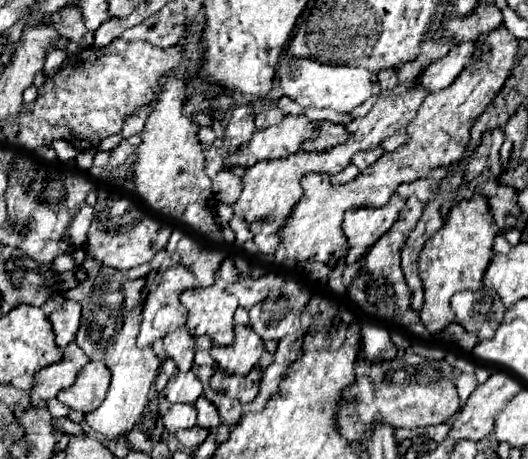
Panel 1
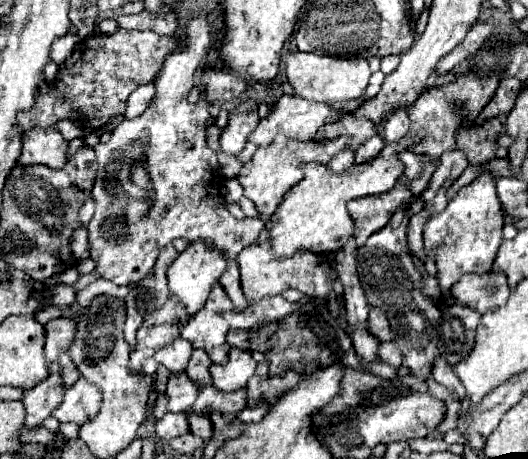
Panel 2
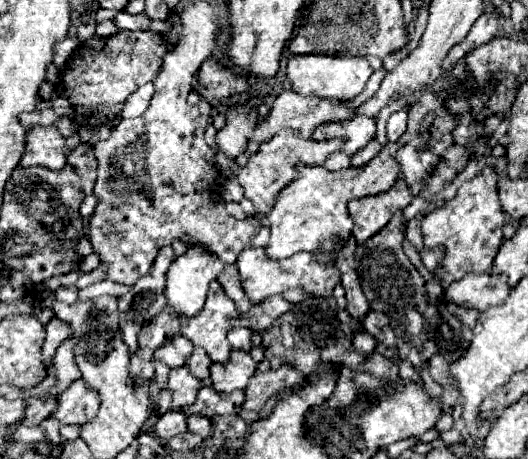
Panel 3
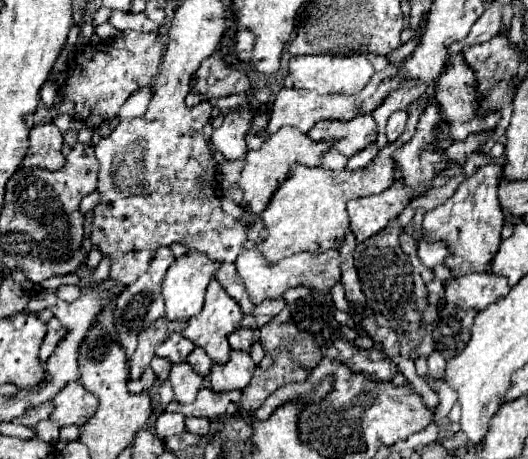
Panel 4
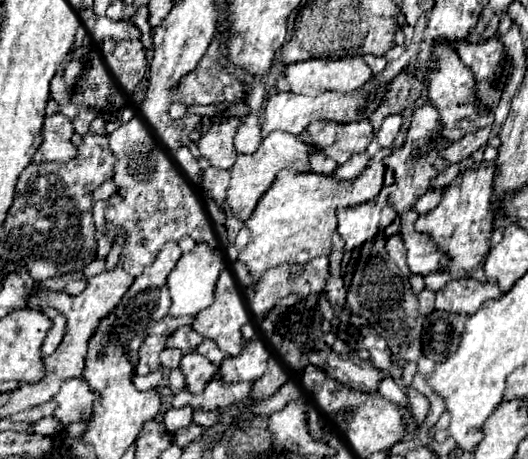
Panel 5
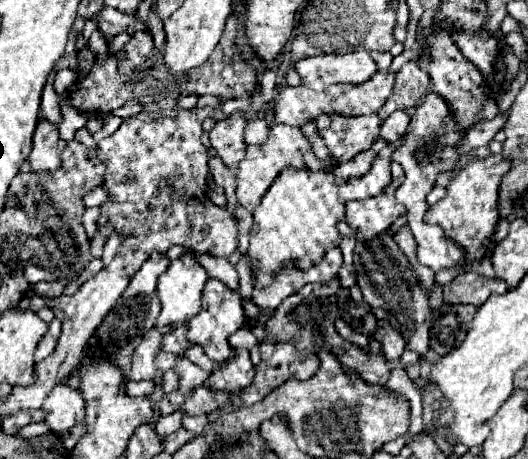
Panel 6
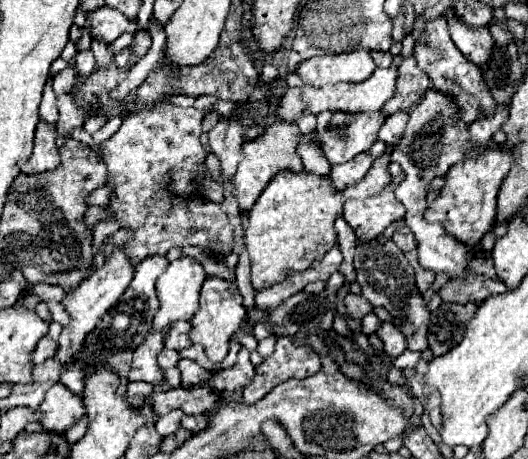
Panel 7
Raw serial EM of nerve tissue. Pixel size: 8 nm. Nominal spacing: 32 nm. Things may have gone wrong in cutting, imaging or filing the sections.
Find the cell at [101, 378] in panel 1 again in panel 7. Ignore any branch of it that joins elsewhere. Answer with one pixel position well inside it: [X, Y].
[62, 410]

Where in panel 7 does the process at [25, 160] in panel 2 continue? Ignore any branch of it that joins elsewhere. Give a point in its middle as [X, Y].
[45, 158]

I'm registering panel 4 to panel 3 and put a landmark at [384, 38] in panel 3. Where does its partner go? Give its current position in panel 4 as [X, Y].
[384, 38]

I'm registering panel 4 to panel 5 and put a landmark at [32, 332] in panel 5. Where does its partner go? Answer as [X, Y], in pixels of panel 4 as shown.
[28, 335]

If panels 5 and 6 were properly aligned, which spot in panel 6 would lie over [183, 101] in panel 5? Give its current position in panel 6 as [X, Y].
[196, 92]

